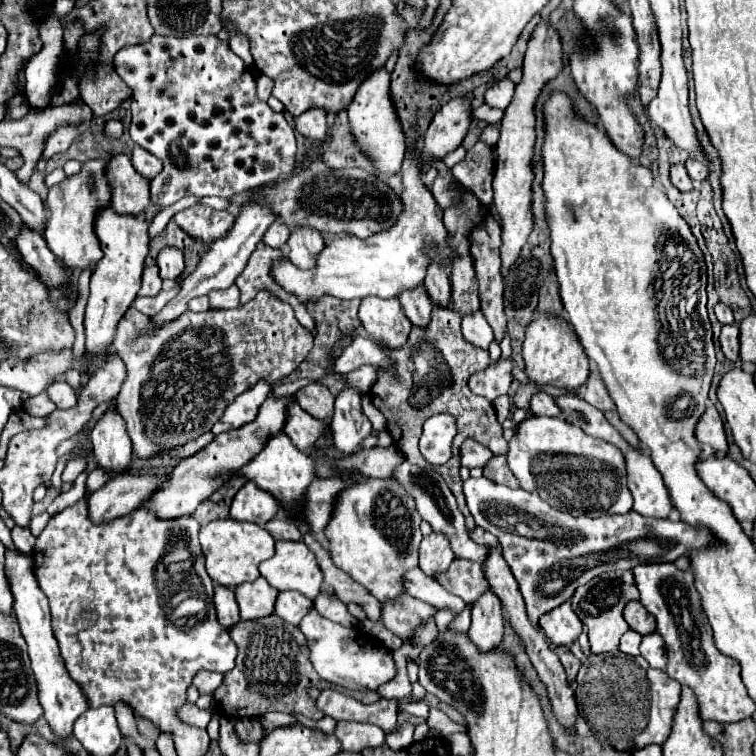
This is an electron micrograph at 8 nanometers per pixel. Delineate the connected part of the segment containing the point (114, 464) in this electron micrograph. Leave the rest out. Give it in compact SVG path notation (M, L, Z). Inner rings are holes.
M117 403L111 405L99 419L91 433L91 439L97 467L111 469L113 473L123 473L129 469L131 441L127 435L125 419L117 409Z

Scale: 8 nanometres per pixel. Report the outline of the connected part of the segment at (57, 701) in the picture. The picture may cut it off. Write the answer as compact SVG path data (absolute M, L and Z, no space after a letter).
M5 549L5 573L15 597L15 615L19 621L19 629L23 639L27 641L29 647L29 657L31 657L31 667L37 679L37 689L39 689L39 705L43 707L43 717L47 719L53 735L59 739L69 739L73 733L73 723L75 719L89 709L85 703L85 693L81 687L69 677L63 657L57 653L57 639L51 629L51 617L49 617L49 601L45 593L41 593L41 587L37 585L33 577L33 559L27 553L21 553L19 549Z

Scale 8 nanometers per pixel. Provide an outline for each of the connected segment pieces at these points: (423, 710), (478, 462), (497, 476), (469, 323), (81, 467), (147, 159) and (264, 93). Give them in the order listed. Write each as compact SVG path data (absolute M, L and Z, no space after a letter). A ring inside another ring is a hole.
M423 702L403 704L400 708L400 711L406 711L409 714L419 716L424 719L427 719L429 716L429 707Z
M465 441L461 445L461 465L463 467L483 467L489 459L493 457L493 453L489 449L485 449L483 445L479 445L477 441Z
M497 455L493 457L485 467L483 467L483 475L495 483L501 483L501 485L507 485L507 487L519 487L519 481L513 477L511 469L507 467L507 459L505 455Z
M481 311L473 313L469 317L463 317L463 337L469 343L473 343L473 345L477 345L481 349L489 347L489 343L493 341L493 329L485 321L485 317L483 317Z
M76 458L69 461L61 475L63 482L73 483L78 475L82 473L87 467L86 458Z
M135 147L135 149L133 149L131 161L133 161L133 167L137 169L137 173L141 173L141 175L147 177L147 179L153 179L153 177L159 175L161 169L163 169L163 167L161 167L161 161L159 161L155 155L151 155L149 151L141 149L141 147Z
M261 75L261 77L257 79L257 95L259 95L263 101L267 101L269 95L271 95L271 89L273 89L273 81L271 81L269 77Z

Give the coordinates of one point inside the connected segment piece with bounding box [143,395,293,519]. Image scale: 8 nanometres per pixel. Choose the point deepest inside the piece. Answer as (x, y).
(196, 477)

